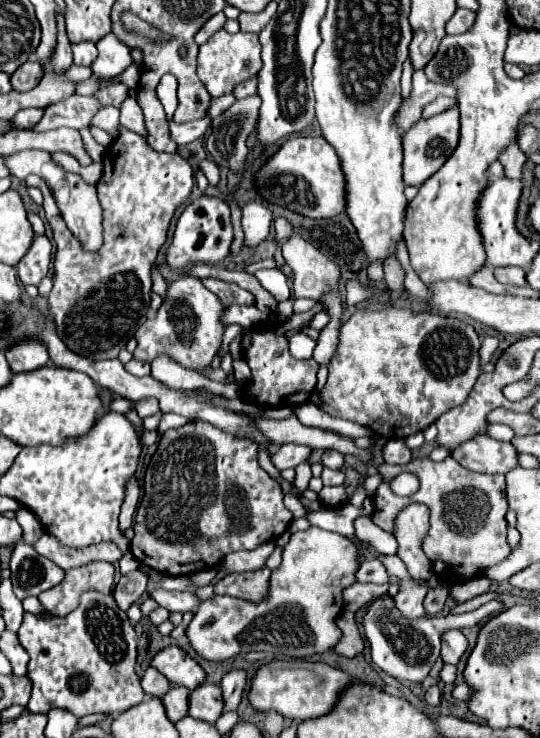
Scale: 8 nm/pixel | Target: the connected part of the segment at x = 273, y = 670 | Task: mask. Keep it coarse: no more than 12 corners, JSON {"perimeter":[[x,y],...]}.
{"perimeter":[[272,662],[256,672],[256,710],[288,720],[332,712],[356,680],[324,662]]}

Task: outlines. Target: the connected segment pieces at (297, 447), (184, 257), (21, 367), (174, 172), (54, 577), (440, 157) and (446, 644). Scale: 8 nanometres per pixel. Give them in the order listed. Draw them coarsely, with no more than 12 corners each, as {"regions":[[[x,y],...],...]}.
{"regions":[[[282,444],[270,454],[278,470],[296,468],[312,450],[304,444]],[[202,194],[180,214],[164,262],[220,264],[232,244],[228,202]],[[24,340],[6,352],[12,372],[48,366],[38,340]],[[122,128],[84,252],[46,182],[48,296],[72,352],[116,358],[146,322],[152,262],[194,170]],[[20,542],[10,560],[16,598],[38,596],[64,570]],[[454,106],[404,132],[404,182],[422,186],[458,146]],[[460,630],[442,636],[442,660],[458,664],[468,642]]]}

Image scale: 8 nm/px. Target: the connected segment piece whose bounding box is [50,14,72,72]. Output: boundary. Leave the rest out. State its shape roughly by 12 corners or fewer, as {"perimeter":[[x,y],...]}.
{"perimeter":[[58,14],[58,50],[52,70],[62,72],[72,64],[72,48]]}

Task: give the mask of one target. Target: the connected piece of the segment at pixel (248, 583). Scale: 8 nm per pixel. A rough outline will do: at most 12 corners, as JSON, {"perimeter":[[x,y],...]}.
{"perimeter":[[270,570],[228,574],[214,592],[248,602],[268,598]]}

